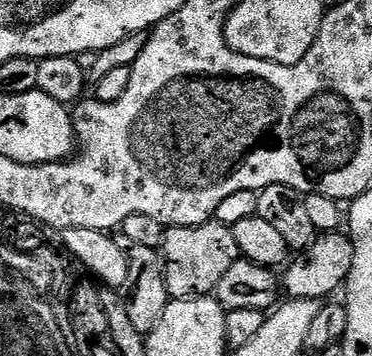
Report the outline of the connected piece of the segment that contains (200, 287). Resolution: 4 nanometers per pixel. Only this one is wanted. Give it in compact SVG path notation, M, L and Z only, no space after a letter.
M208 221L196 227L168 227L163 232L161 244L161 266L167 279L167 294L171 299L197 299L207 297L218 287L221 277L229 273L236 259L240 258L237 241L230 227L223 223Z

